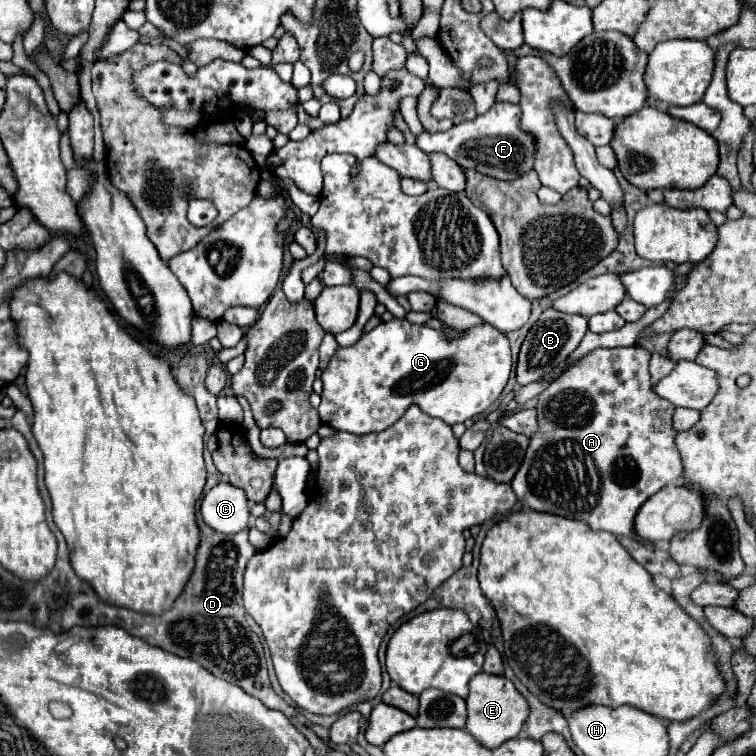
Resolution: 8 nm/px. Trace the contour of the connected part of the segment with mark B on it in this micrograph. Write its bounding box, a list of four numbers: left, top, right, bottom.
[516,308,588,386]

